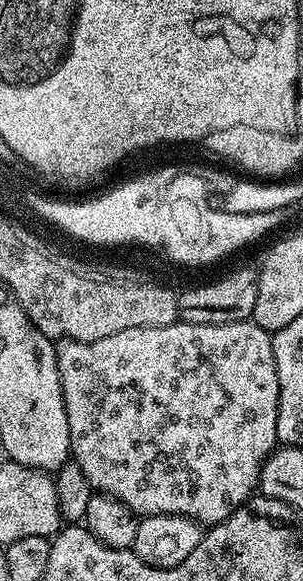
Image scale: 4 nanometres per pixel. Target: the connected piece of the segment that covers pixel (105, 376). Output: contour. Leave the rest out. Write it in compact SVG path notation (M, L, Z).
M244 319L238 323L212 323L211 325L199 325L198 323L176 322L171 325L159 325L158 327L140 327L139 329L122 329L120 333L111 333L111 337L99 337L99 341L75 341L74 339L63 339L56 344L57 364L59 365L59 381L63 389L63 405L67 409L67 429L69 430L69 454L72 462L83 469L83 477L93 486L94 492L110 495L123 505L133 510L134 515L144 517L147 515L182 515L188 519L195 520L202 525L221 523L235 509L239 509L258 490L261 482L261 466L265 464L265 458L277 450L279 440L277 437L277 418L279 417L279 373L275 373L275 349L273 348L273 336L264 331L257 323Z

